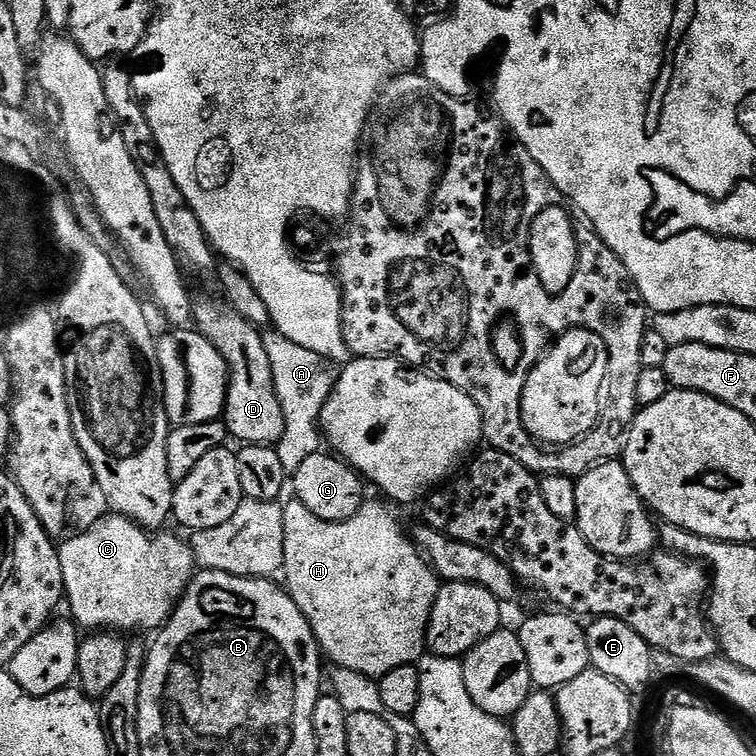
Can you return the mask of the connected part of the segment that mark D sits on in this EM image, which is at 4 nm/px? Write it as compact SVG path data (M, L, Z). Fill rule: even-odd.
M197 303L194 308L194 324L198 331L215 346L218 354L222 354L228 367L228 401L222 417L228 428L228 435L233 441L240 440L241 445L271 444L275 446L283 438L286 423L278 394L275 393L274 376L271 374L270 359L267 358L266 347L263 346L261 329L246 322L246 318L229 310L223 303L220 304Z

